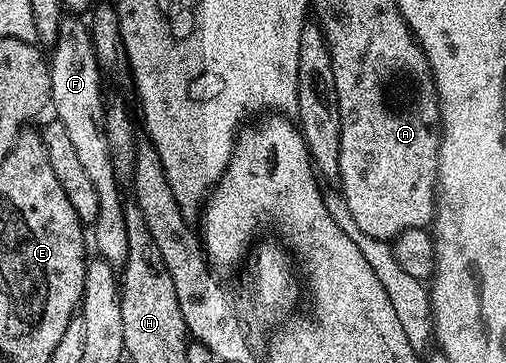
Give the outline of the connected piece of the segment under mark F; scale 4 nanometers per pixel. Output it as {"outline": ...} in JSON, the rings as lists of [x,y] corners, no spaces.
{"outline":[[[63,17],[60,21],[60,29],[56,41],[52,44],[48,51],[48,62],[50,65],[50,103],[52,104],[53,118],[60,121],[60,125],[64,125],[65,131],[68,133],[69,140],[72,141],[72,150],[76,153],[76,157],[80,161],[84,174],[92,181],[93,188],[96,189],[96,197],[98,198],[98,216],[92,225],[94,231],[94,239],[92,235],[92,243],[98,246],[97,254],[101,258],[107,259],[114,268],[121,268],[128,257],[128,229],[124,229],[124,213],[126,207],[122,203],[122,195],[118,192],[120,180],[112,165],[112,157],[108,149],[108,141],[106,140],[106,105],[107,100],[102,99],[101,77],[104,77],[102,69],[98,66],[98,58],[94,53],[94,46],[90,37],[89,26],[85,22],[82,23],[78,17]]]}

